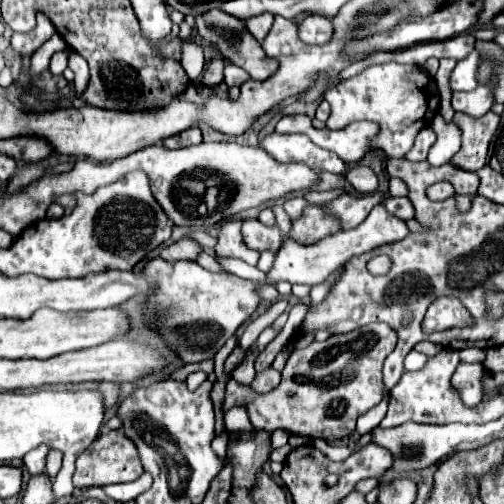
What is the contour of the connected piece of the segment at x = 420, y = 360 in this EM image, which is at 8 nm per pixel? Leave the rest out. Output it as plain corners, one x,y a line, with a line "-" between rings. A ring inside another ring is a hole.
410,351
404,361
404,367
406,367
406,371
418,371
418,369
422,369
424,363
426,363
426,355
422,355
418,351

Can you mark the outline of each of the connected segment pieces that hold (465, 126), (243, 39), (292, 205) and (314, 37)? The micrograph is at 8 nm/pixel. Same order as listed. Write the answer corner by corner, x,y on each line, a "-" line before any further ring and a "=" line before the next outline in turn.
492,111
480,119
474,119
466,113
454,113
454,123
462,129
462,147
450,163
466,171
478,171
486,165
488,145
500,125
500,117
=
212,9
208,13
202,15
202,33
198,33
204,41
212,43
218,47
218,51
230,59
234,65
246,69
250,73
252,79
268,79
270,75
274,75
274,71
278,69
278,63
274,63
274,59
270,59
262,47
258,45
258,41
246,31
244,27
244,21
242,19
236,19
220,9
=
296,195
296,197
290,197
288,201
284,201
284,211
288,213
288,217
290,219
298,219
300,215
302,215
302,211
304,211
304,207
308,205
308,201
304,199
304,197
300,197
300,195
=
308,15
304,21
298,23
300,29
300,39
308,45
322,45
328,43
332,37
332,27
326,17
320,15

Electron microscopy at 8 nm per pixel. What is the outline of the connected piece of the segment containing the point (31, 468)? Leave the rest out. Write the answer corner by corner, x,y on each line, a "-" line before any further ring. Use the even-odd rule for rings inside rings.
42,445
42,447
32,449
32,451
24,457
24,465
26,465
26,469
28,469
28,473
30,473
30,475
38,475
38,473
42,473
42,471
44,471
48,451
50,451
50,447

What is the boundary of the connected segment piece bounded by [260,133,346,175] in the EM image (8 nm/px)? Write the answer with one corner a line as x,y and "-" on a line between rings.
272,133
272,135
264,137
260,147
264,147
270,155
274,155
274,159
278,159
280,163
296,161
296,163
306,163
308,167
314,167
318,171
330,171
336,175
346,173
346,165
342,163
342,159
338,155
334,155
326,149
320,149
306,135

